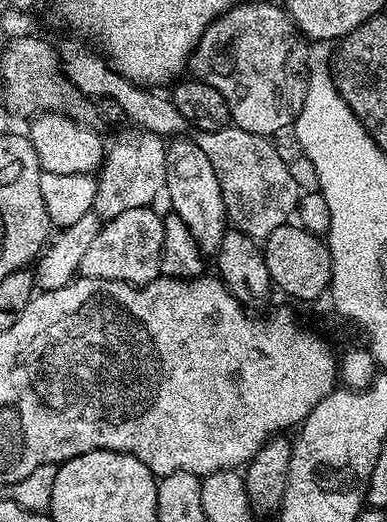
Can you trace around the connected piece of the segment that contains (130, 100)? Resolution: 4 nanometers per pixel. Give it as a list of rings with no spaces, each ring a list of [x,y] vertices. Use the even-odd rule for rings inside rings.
[[[77,52],[73,57],[64,61],[65,76],[72,82],[79,91],[90,98],[101,96],[104,101],[111,100],[119,106],[121,116],[124,119],[133,121],[134,125],[146,128],[156,136],[162,138],[172,138],[184,133],[187,128],[183,114],[173,105],[172,99],[168,95],[160,96],[160,91],[154,90],[149,86],[132,84],[127,77],[121,75],[104,55],[93,52]],[[97,55],[97,56],[96,56]]]

